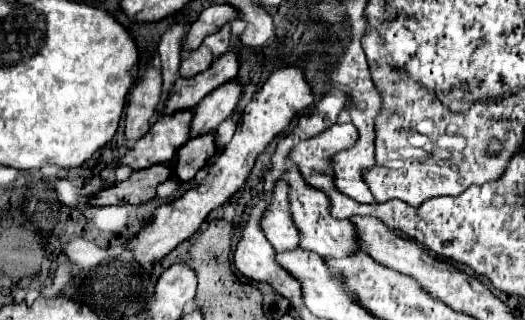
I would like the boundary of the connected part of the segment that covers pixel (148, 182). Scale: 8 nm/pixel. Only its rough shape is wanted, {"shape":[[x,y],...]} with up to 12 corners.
{"shape":[[168,164],[134,174],[90,200],[92,206],[144,204],[172,178]]}

